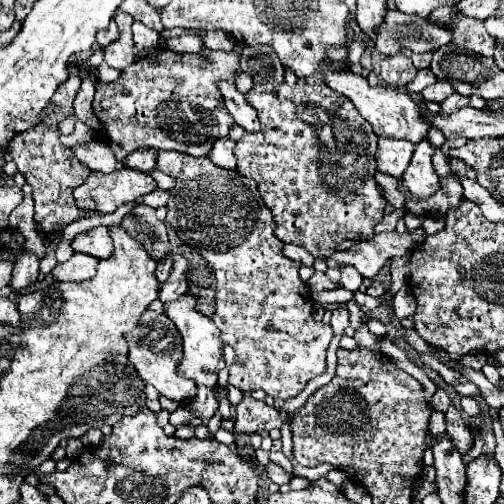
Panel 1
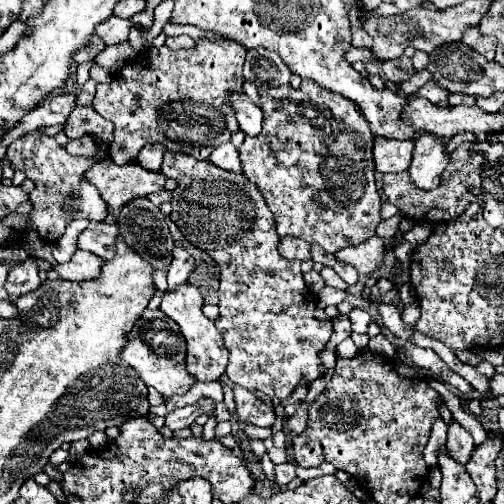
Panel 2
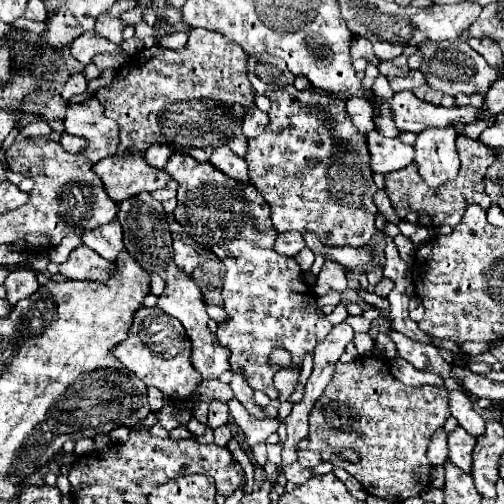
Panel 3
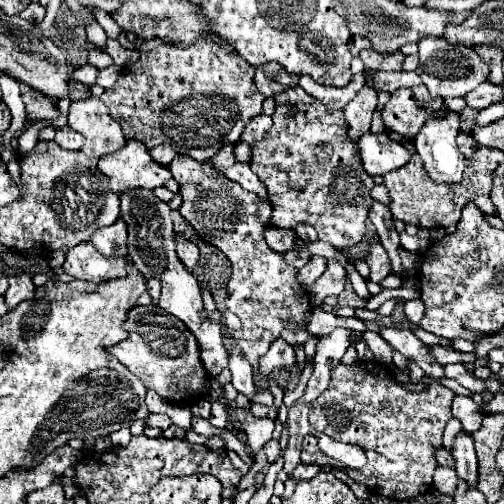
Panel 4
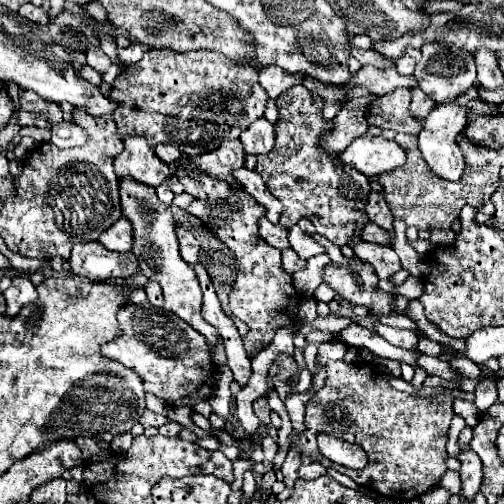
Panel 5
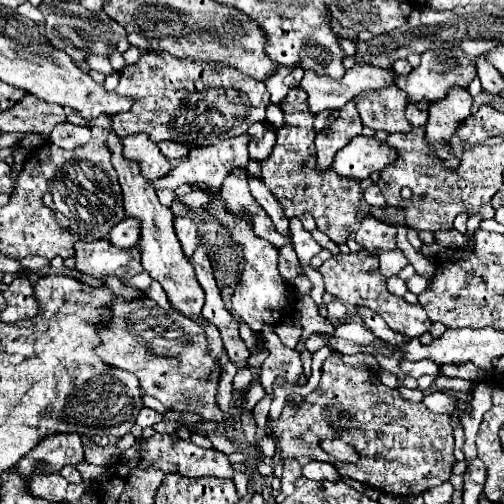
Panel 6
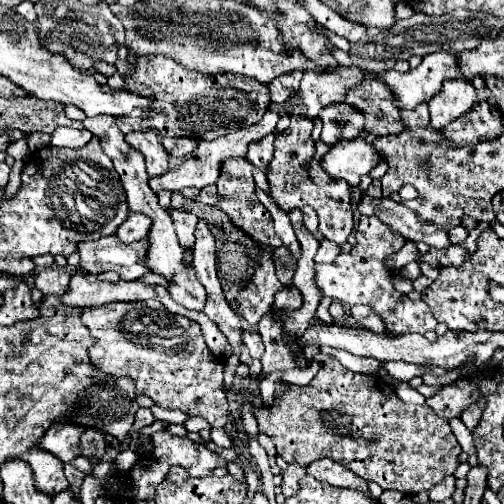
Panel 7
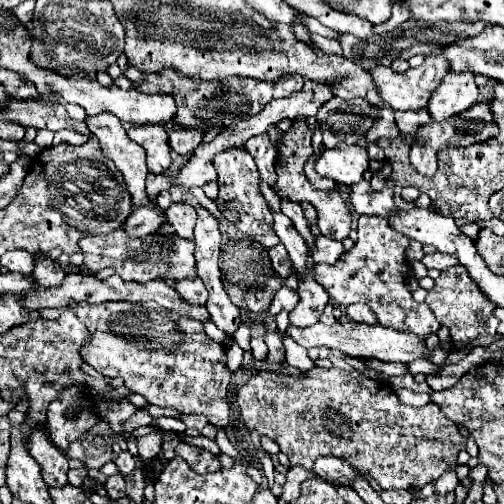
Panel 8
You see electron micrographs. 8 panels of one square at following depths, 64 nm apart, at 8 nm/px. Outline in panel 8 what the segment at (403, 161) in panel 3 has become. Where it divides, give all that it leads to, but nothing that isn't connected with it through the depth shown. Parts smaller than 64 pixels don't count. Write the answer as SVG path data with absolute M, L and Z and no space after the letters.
M338 144L338 148L334 150L326 148L316 160L314 168L320 176L350 186L362 180L362 174L368 168L368 152L360 146Z

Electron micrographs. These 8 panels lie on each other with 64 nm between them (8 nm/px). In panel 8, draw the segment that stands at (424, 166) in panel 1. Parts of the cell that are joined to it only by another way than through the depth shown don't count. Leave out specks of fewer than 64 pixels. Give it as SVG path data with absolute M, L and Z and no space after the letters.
M468 68L464 72L448 72L434 96L428 102L428 112L434 122L456 116L468 110L478 100L478 86L474 82L474 72Z

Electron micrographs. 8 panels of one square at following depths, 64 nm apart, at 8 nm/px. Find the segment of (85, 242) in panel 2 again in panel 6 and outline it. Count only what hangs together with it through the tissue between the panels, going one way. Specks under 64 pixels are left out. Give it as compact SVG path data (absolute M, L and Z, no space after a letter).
M124 218L120 224L116 224L116 228L110 230L108 240L112 244L116 244L118 248L132 248L136 246L136 242L140 242L140 220L138 218Z

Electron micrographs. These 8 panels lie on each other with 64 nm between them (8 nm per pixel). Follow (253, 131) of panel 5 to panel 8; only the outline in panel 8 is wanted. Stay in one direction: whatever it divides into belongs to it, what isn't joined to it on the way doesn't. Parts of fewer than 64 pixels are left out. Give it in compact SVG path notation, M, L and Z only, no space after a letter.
M260 134L260 136L254 136L246 142L246 148L248 152L252 154L256 166L258 166L258 172L262 176L262 180L270 186L270 188L276 188L276 148L270 144L268 136L266 134Z

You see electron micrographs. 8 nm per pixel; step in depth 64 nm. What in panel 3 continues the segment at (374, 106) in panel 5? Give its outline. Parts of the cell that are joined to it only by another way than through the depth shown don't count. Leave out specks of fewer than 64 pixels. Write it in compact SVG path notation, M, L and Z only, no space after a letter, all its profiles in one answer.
M410 90L406 92L396 92L392 96L392 120L398 130L402 132L414 132L420 134L428 126L442 126L442 124L470 124L482 116L478 108L472 106L454 106L454 108L444 108L444 106L432 106L428 102L418 100Z

